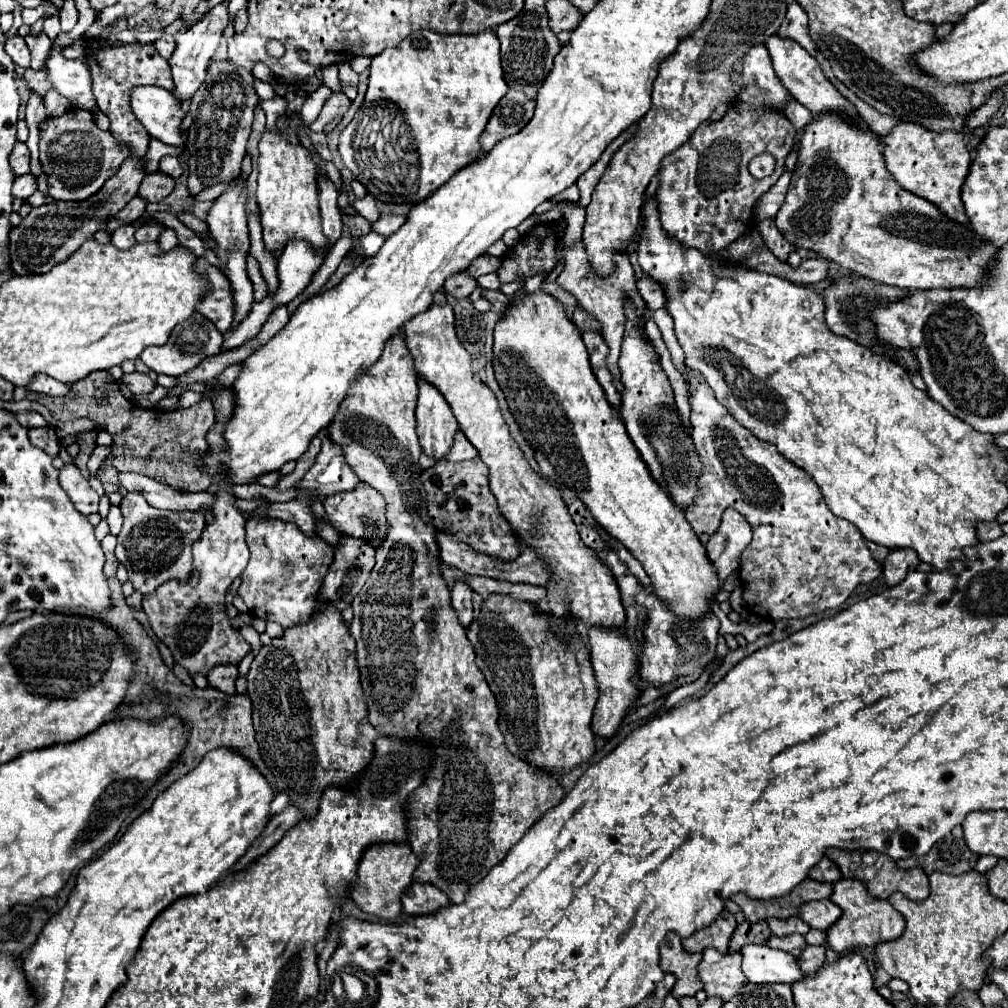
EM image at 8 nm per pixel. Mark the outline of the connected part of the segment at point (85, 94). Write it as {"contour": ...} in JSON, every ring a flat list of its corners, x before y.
{"contour":[[55,46,45,62,45,76,53,90,63,94,73,106,95,112,95,98,91,94,91,78,87,74,87,64,83,58,67,60,63,56,63,46]]}

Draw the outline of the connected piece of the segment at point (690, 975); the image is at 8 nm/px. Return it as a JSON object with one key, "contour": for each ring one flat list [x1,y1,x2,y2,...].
{"contour":[[675,932,667,934,661,946,661,970,677,978,671,990,671,994,677,1000,685,996,695,996,699,990,703,990,703,984,697,976,699,962,701,962,701,956,685,952,681,946,681,938]]}

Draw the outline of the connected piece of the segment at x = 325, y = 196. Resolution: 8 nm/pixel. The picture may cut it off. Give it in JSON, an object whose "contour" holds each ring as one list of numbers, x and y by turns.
{"contour":[[319,176,317,178,319,186,319,216,321,216,321,226,323,234,329,238,331,246,339,240,341,236,341,214,337,208,337,188,329,176]]}

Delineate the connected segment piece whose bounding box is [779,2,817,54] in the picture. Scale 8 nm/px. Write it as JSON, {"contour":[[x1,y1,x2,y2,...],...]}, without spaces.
{"contour":[[797,2,787,6,787,14,785,14,785,20,779,28,779,36,799,42,809,54,817,52,817,48,809,36,809,28,807,28,807,12]]}

